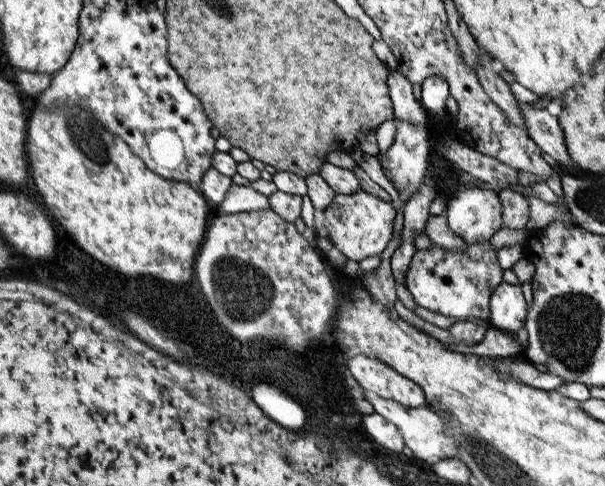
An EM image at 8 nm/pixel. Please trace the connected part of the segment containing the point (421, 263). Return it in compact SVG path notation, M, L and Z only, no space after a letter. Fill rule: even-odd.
M468 241L465 251L451 251L432 243L425 250L412 255L404 285L411 292L418 306L458 320L482 318L488 320L489 302L493 290L503 281L503 270L498 264L491 241Z

